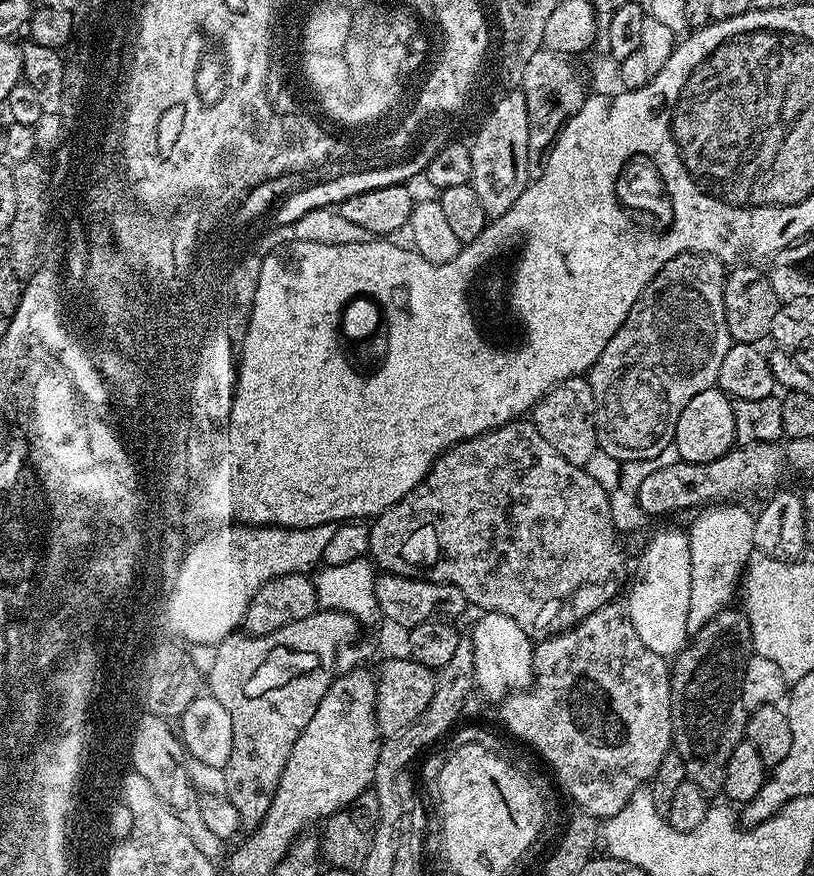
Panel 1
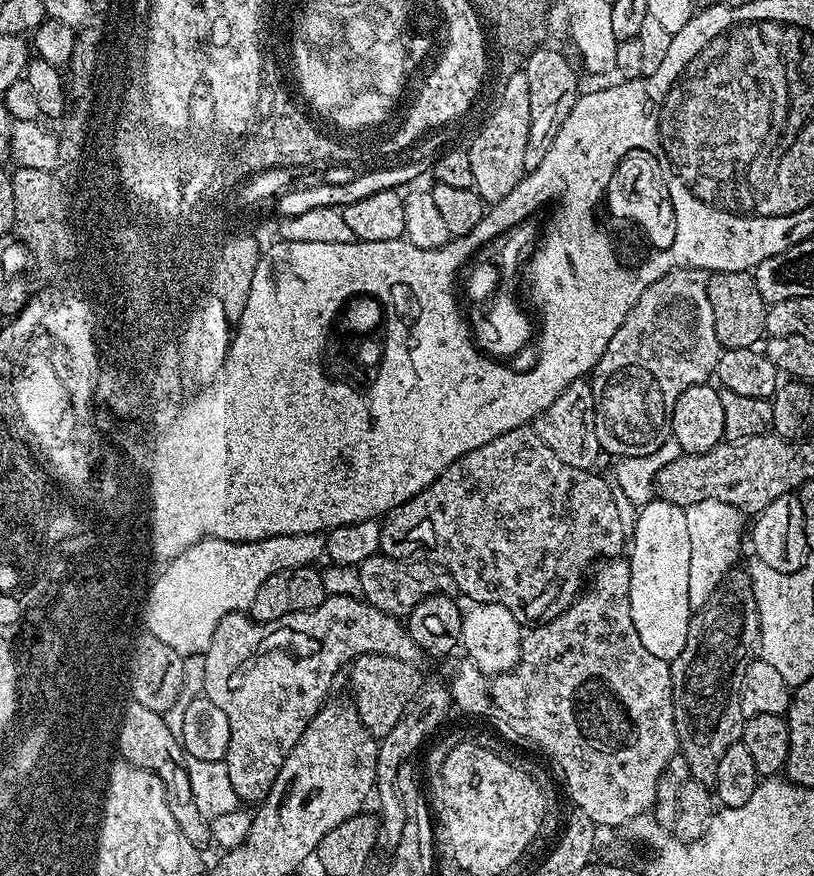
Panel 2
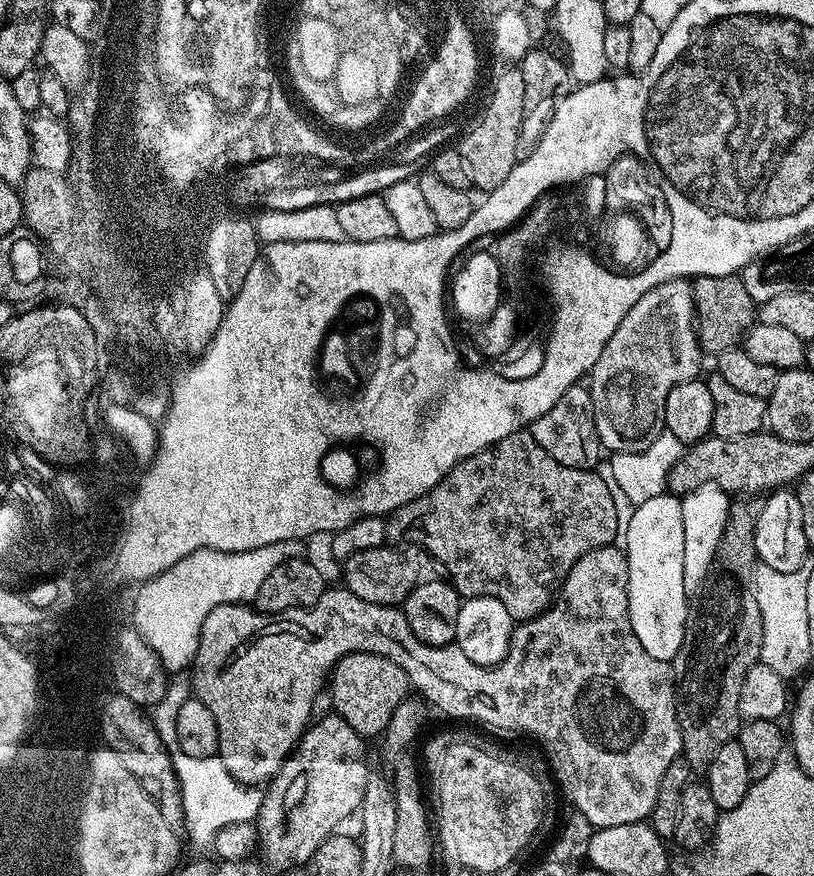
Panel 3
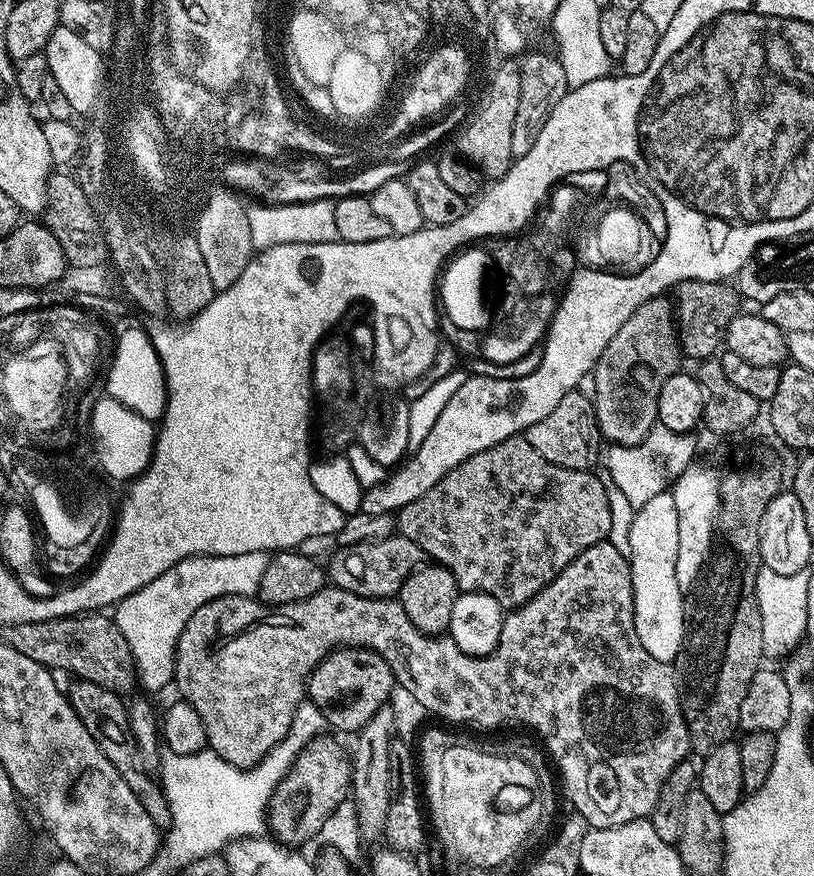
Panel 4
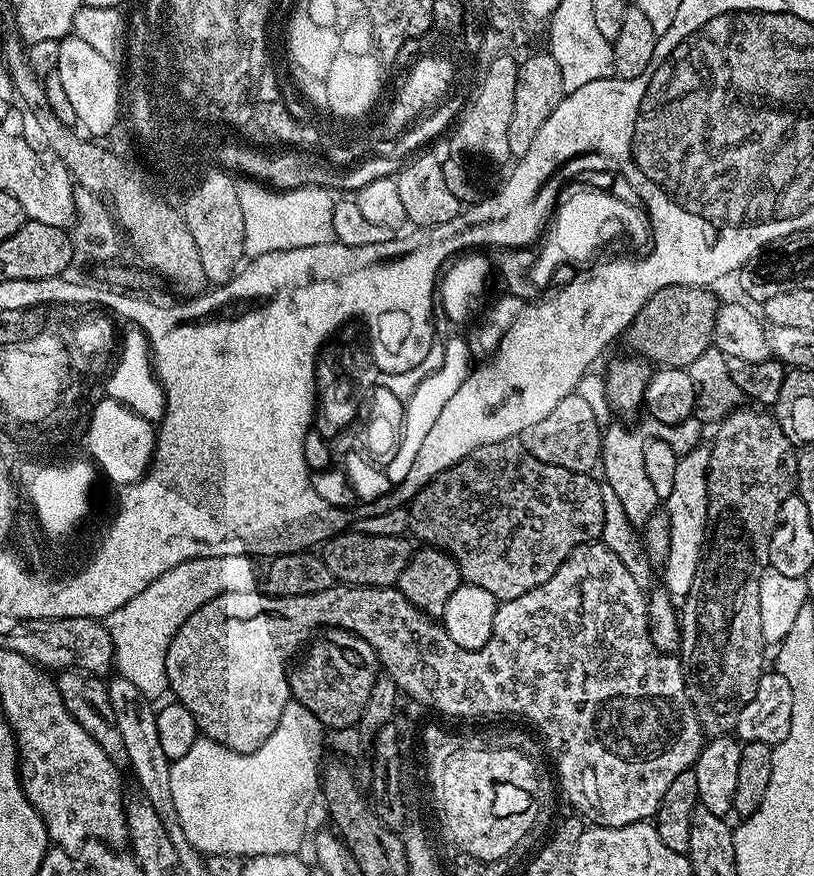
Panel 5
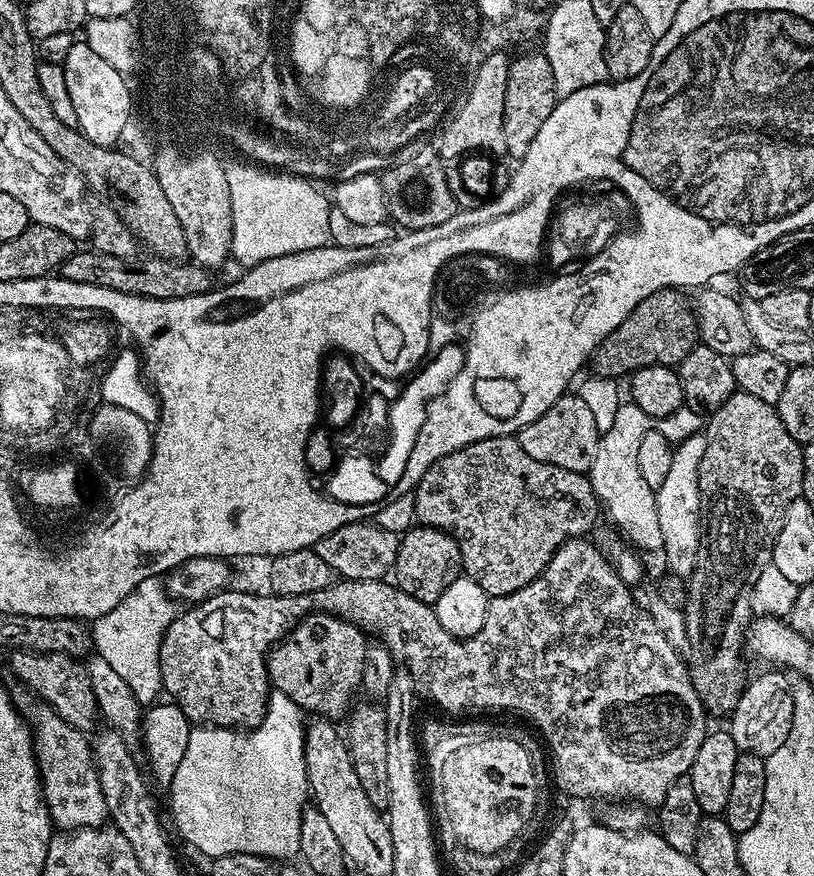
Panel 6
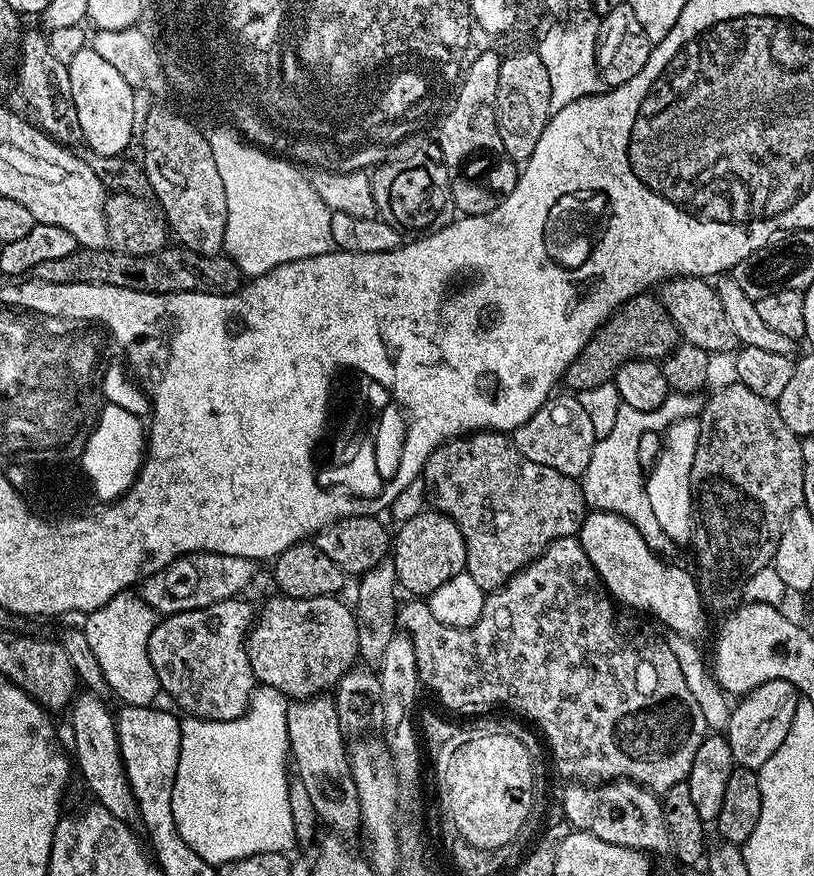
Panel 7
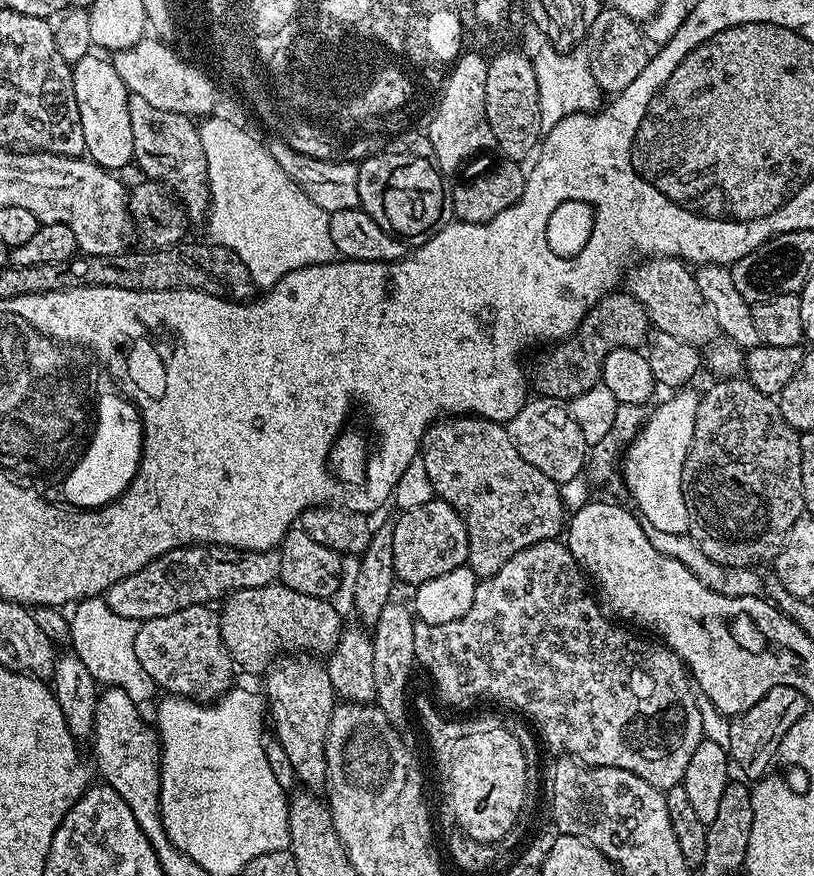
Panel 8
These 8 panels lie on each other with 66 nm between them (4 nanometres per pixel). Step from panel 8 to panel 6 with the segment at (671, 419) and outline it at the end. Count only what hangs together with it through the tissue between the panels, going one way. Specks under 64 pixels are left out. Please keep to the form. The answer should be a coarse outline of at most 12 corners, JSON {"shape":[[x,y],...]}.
{"shape":[[693,434],[656,488],[662,557],[692,575],[702,535],[698,462]]}

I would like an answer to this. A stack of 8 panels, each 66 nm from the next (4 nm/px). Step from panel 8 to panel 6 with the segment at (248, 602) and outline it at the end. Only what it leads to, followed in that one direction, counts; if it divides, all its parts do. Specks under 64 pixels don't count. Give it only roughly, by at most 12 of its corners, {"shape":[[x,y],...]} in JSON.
{"shape":[[309,612],[269,652],[271,687],[336,722],[361,691],[369,637]]}

